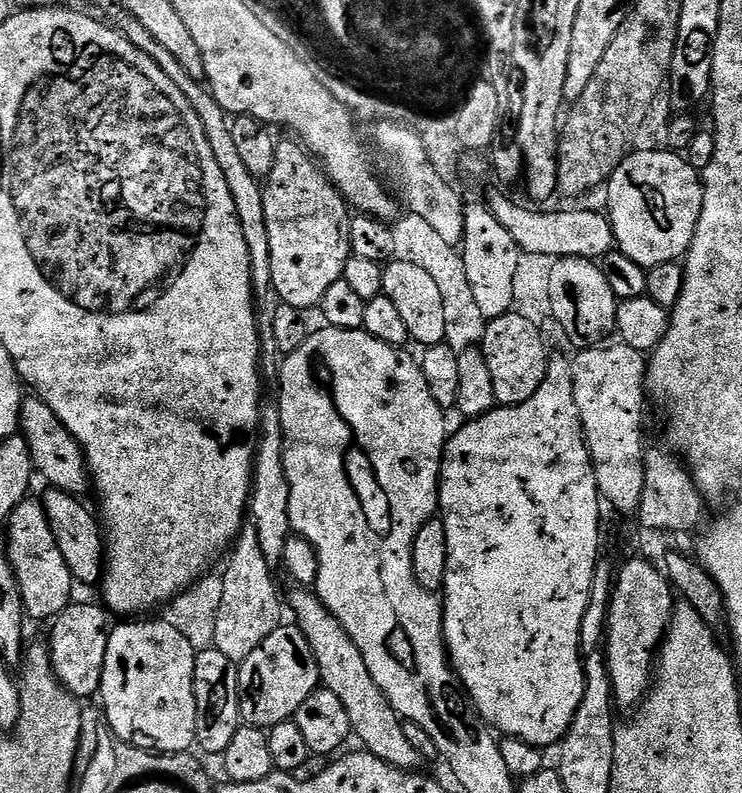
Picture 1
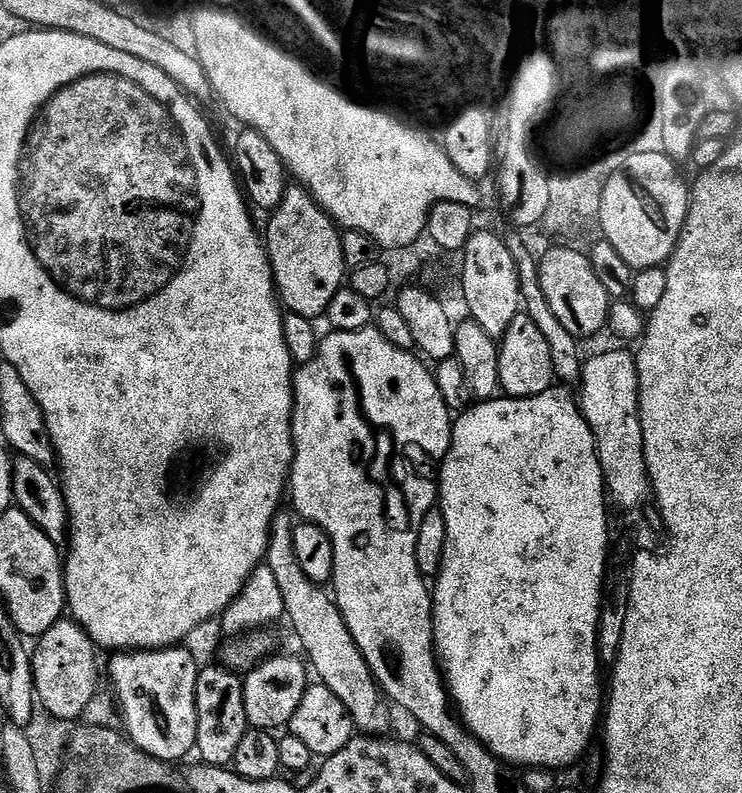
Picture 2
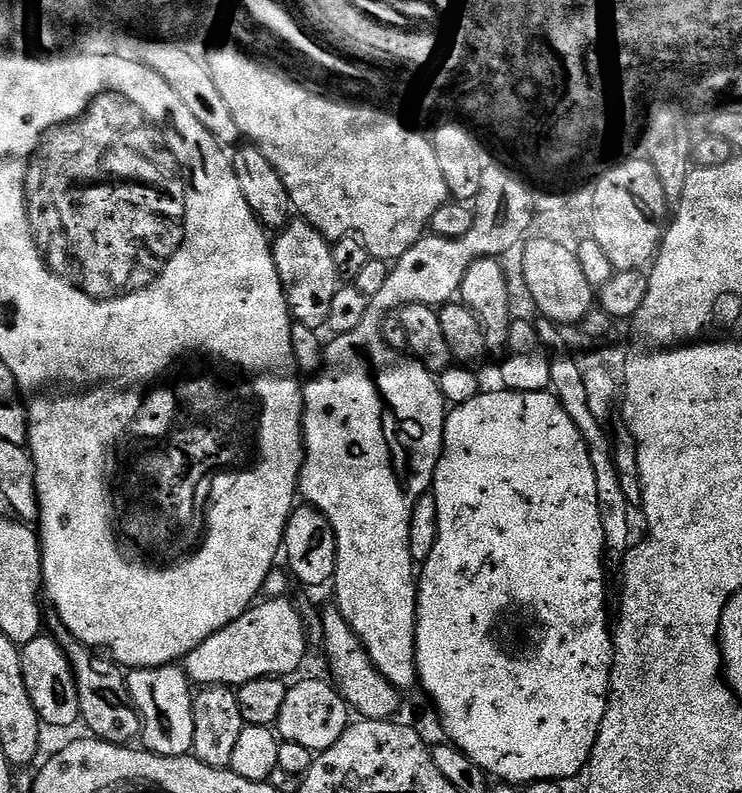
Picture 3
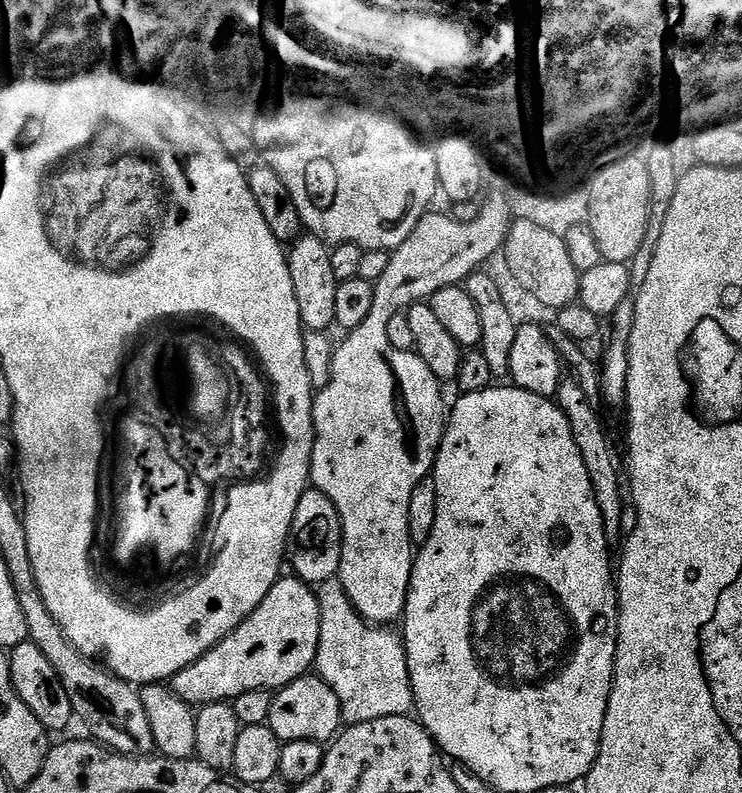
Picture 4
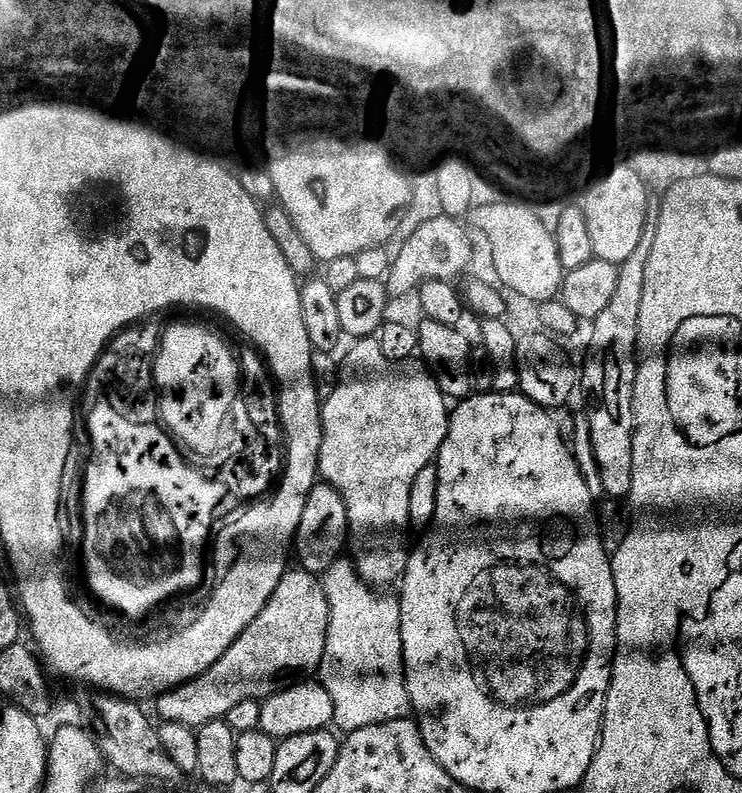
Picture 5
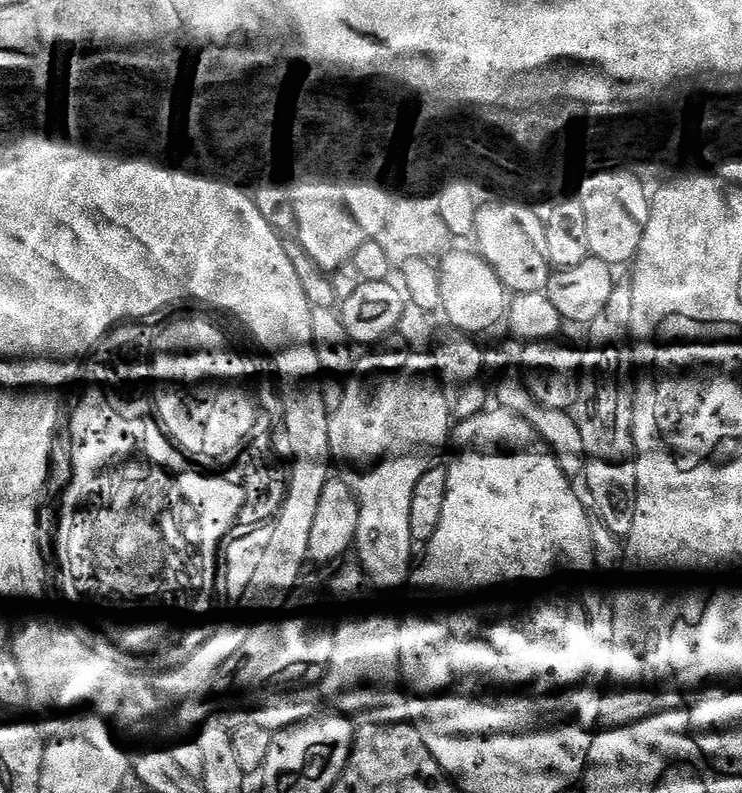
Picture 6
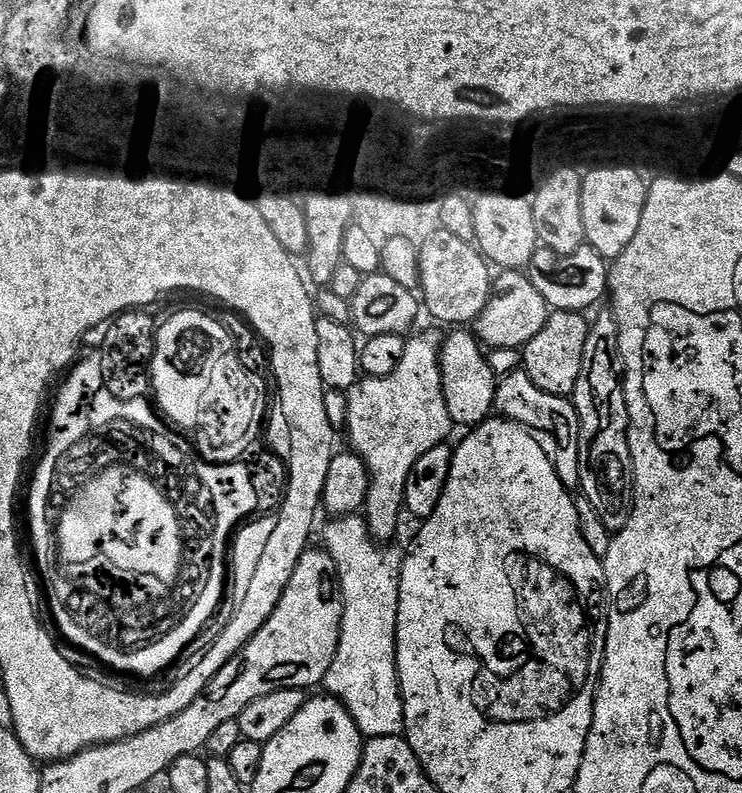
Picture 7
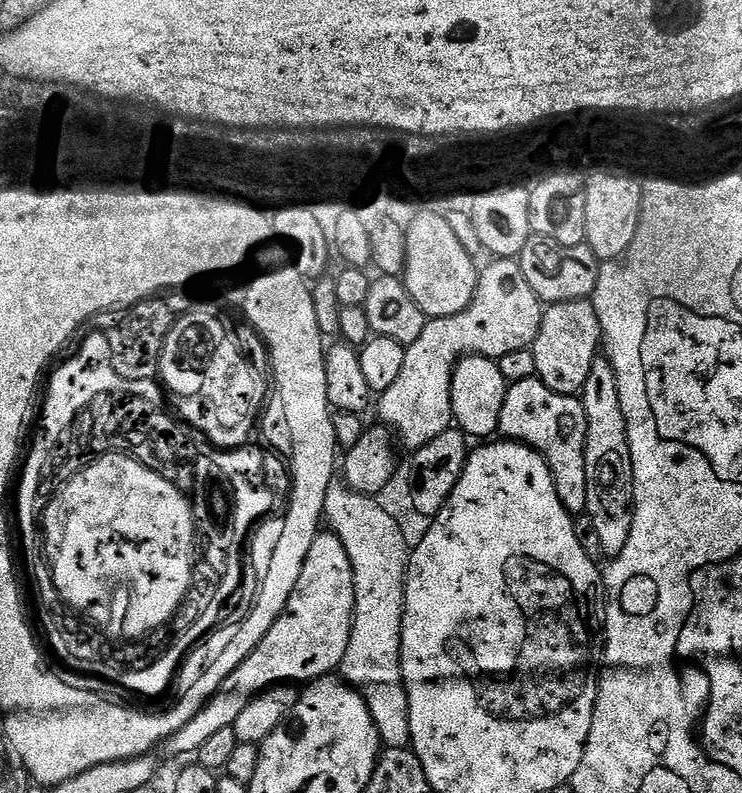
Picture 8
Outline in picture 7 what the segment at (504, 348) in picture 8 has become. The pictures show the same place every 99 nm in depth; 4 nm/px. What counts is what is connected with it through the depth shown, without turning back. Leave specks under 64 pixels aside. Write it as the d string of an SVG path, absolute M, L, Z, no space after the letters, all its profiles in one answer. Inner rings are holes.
M504 270L495 277L494 288L496 293L488 299L484 313L474 321L474 332L485 345L493 344L496 348L523 349L546 326L550 309L546 298L534 290L528 281L527 275L520 270ZM424 332L421 336L413 335L408 340L406 354L394 374L386 374L386 378L374 378L373 376L361 379L348 397L348 423L346 433L351 451L361 456L368 473L372 479L372 485L368 491L368 503L366 505L366 519L372 535L381 542L391 541L391 536L400 528L400 512L405 511L404 491L408 475L413 466L434 446L445 443L448 435L454 431L454 425L450 418L450 410L446 410L446 398L442 390L442 374L440 373L440 346L441 333Z

